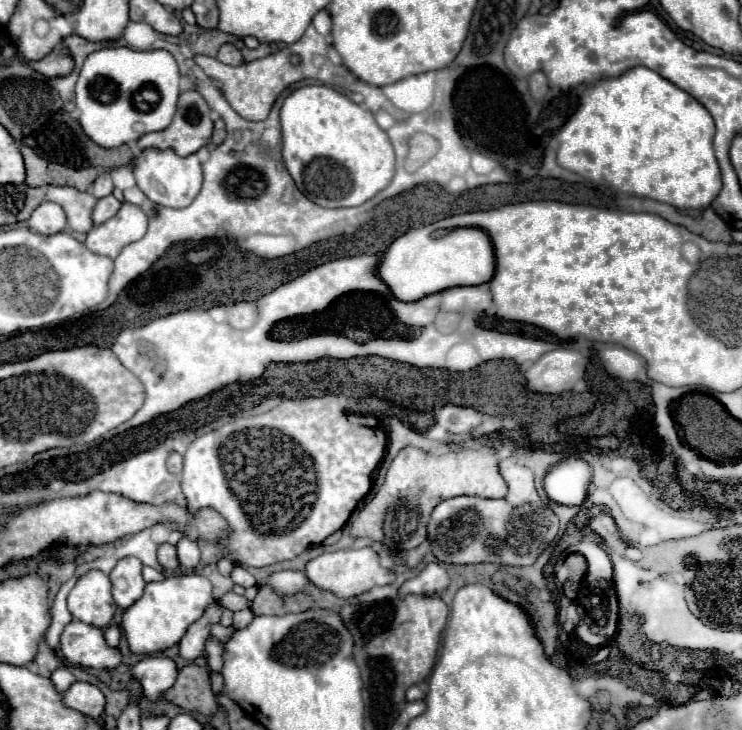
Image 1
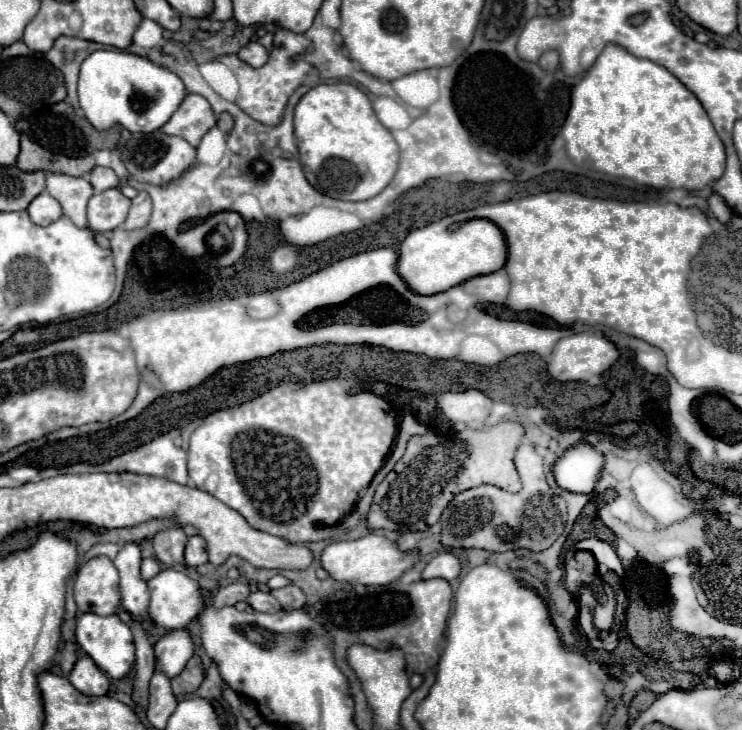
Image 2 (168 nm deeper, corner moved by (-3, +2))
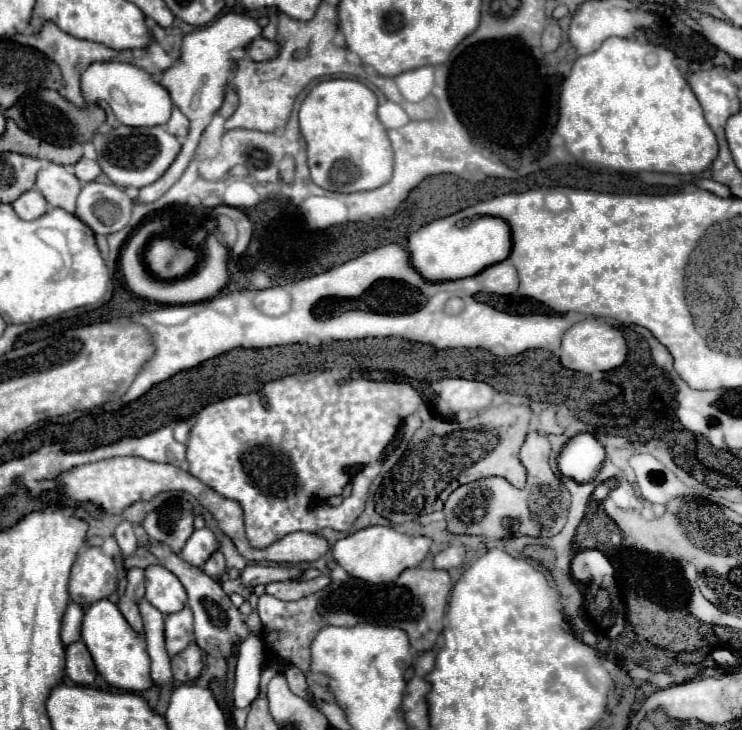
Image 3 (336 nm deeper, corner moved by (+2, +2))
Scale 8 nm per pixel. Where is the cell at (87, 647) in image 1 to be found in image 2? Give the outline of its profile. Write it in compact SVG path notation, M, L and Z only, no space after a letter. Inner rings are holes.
M82 614L76 618L76 644L96 662L96 666L110 678L124 678L134 666L134 640L128 624L124 624L116 614L96 616Z

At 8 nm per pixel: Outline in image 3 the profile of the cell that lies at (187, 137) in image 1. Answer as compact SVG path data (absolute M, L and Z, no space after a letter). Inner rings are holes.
M173 108L173 114L171 114L169 122L165 124L165 128L173 136L187 136L187 132L189 132L189 120L187 120L187 116L183 116L183 112L179 112L179 108Z

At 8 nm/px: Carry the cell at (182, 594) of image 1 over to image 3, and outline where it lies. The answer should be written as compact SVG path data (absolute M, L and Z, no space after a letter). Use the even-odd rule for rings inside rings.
M147 566L145 568L145 598L163 614L179 612L185 606L187 594L179 578L163 566Z

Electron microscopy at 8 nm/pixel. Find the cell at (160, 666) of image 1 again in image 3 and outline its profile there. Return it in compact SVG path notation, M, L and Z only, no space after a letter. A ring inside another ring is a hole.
M189 606L183 610L169 614L165 620L165 644L169 656L181 652L189 642L193 642L193 612Z

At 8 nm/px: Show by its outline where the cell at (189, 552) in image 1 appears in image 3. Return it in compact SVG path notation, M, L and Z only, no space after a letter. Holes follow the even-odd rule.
M205 526L205 528L199 528L191 534L191 538L187 540L187 544L179 552L179 556L185 562L201 568L207 562L207 558L217 550L219 550L219 540L215 538L213 530Z

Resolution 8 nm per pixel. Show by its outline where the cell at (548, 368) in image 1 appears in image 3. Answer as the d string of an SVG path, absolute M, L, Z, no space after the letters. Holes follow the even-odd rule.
M585 318L571 326L561 344L561 364L569 370L577 370L583 374L591 374L597 366L597 370L613 370L621 366L627 358L627 340L619 328L613 324L601 320L601 318Z

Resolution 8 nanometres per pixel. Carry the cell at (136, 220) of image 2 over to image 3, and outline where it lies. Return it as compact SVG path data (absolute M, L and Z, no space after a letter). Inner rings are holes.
M227 12L217 22L209 24L205 28L197 28L195 32L189 32L183 38L181 56L179 56L177 64L167 68L161 74L159 84L171 94L173 104L191 120L191 130L189 130L187 138L181 146L181 152L177 154L177 158L169 166L169 170L157 182L139 190L139 198L137 198L139 202L155 202L159 196L163 196L181 178L181 174L185 172L185 168L189 166L189 162L195 156L195 148L199 144L201 132L207 128L207 124L211 122L211 118L219 112L219 108L223 104L225 90L227 90L227 80L229 80L231 72L235 70L235 60L231 58L231 50L247 48L255 38L261 36L261 32L263 32L263 28L249 14Z

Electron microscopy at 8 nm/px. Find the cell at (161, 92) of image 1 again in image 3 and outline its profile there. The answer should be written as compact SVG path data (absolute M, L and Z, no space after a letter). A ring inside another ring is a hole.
M113 62L113 64L91 64L81 76L81 88L83 94L91 104L97 104L105 100L113 114L127 126L159 126L165 124L171 116L173 104L169 98L169 92L145 70L133 66L133 64L123 64L123 62Z

